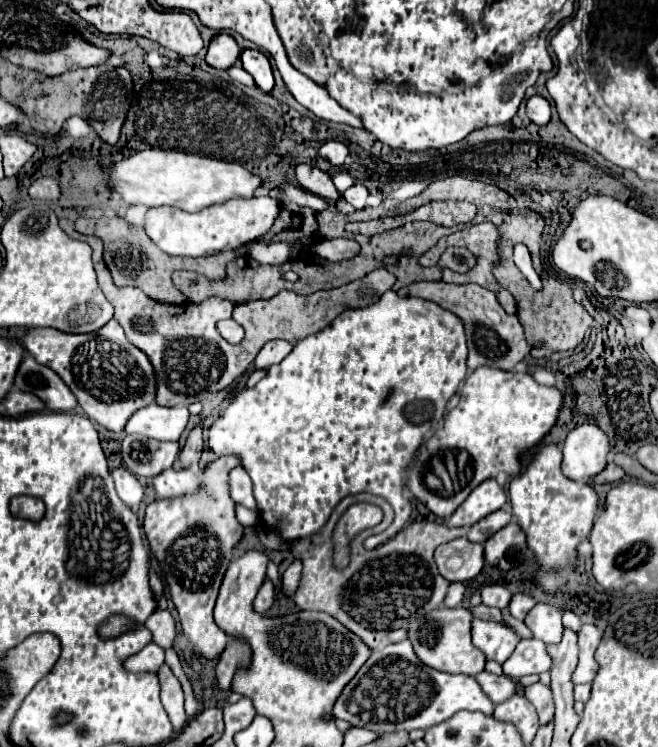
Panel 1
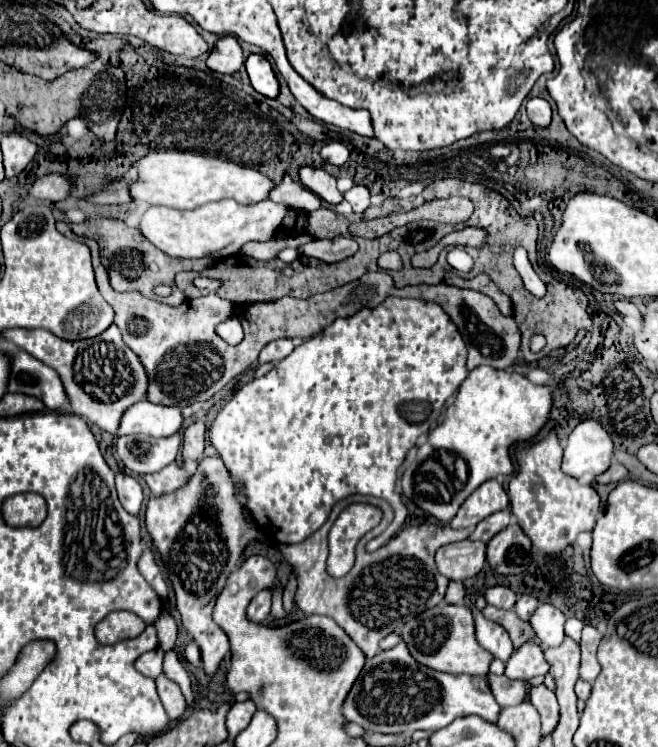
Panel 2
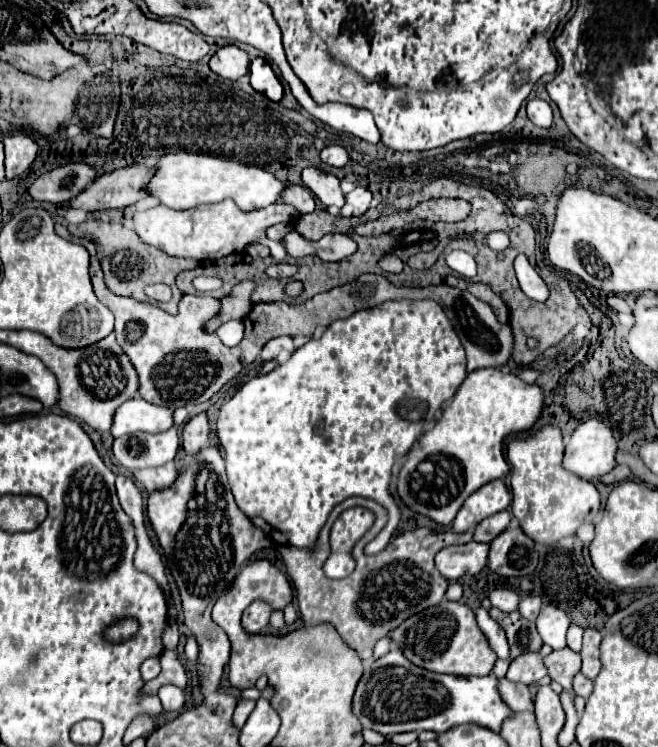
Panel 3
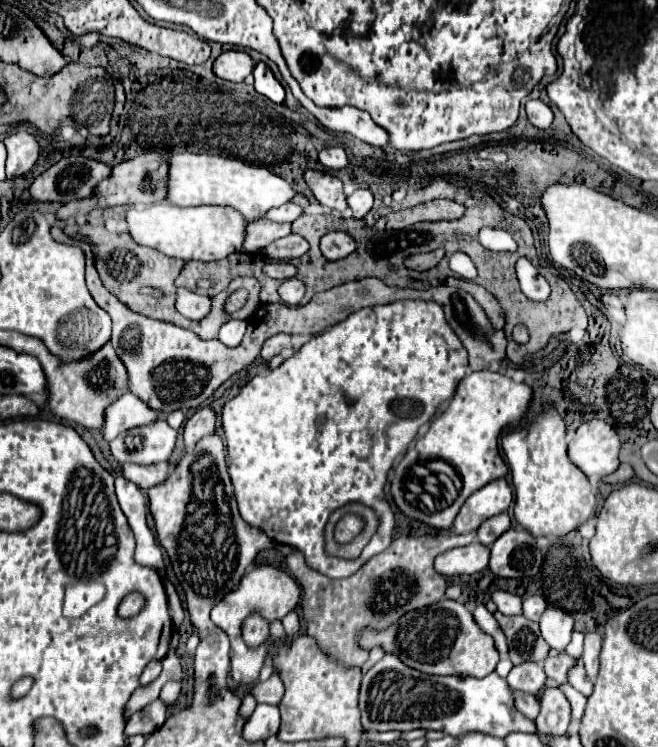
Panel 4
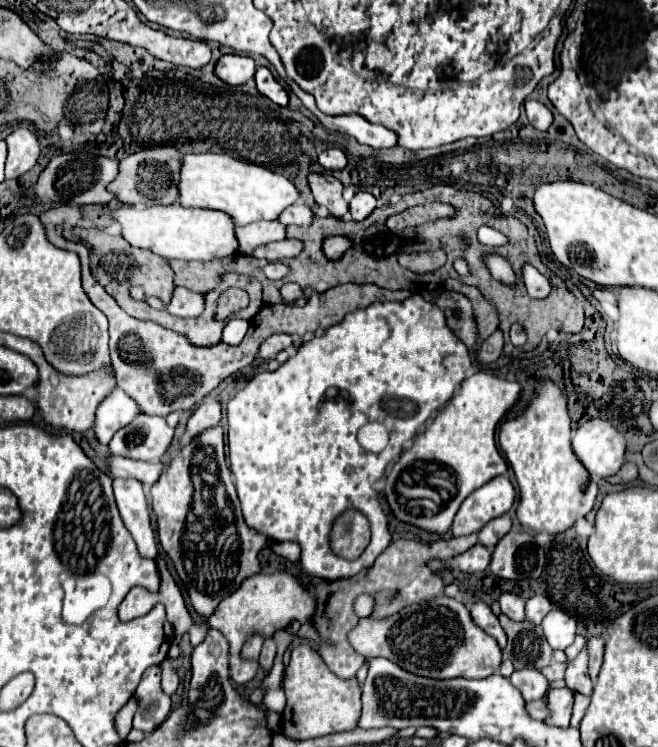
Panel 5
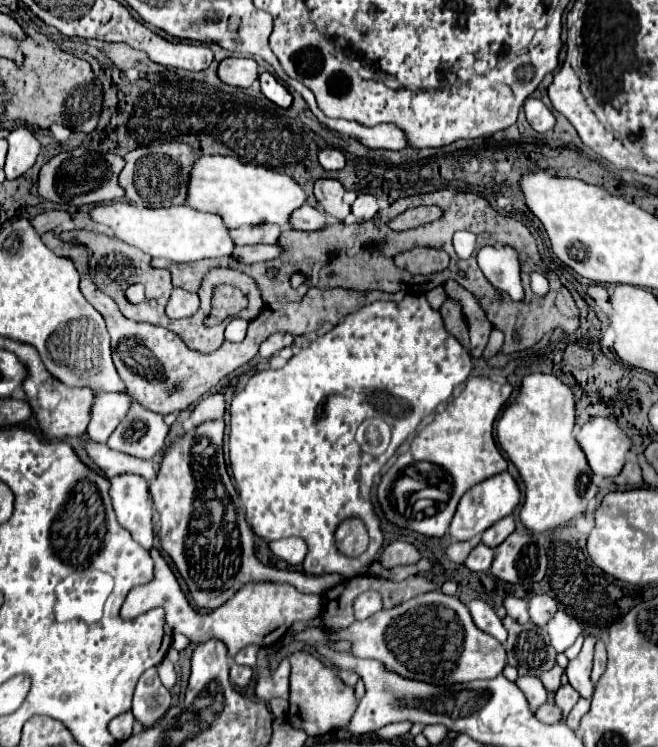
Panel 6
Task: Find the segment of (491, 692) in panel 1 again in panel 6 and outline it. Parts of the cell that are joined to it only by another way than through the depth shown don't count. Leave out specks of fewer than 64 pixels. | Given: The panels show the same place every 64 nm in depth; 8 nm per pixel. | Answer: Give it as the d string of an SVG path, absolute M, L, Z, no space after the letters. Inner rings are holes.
M550 698L542 708L540 712L536 712L536 718L544 724L558 724L562 720L562 710L554 704L554 700Z

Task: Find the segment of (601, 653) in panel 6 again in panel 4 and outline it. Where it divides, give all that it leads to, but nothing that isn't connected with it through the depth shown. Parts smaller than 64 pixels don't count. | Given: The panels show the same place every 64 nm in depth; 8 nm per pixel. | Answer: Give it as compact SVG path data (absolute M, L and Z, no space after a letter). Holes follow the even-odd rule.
M586 634L582 660L584 660L586 674L588 674L588 678L590 678L590 680L596 680L596 674L598 674L598 664L600 664L600 660L598 660L600 650L602 650L602 636L588 636L588 634Z

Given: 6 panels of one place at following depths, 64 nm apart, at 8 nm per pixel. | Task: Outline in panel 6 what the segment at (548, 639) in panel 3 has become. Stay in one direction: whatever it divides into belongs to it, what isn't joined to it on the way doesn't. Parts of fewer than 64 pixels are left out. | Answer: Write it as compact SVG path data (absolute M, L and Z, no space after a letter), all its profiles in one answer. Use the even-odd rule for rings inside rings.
M558 612L546 628L556 652L564 652L566 648L570 648L576 642L576 638L582 634L580 624L566 612Z

